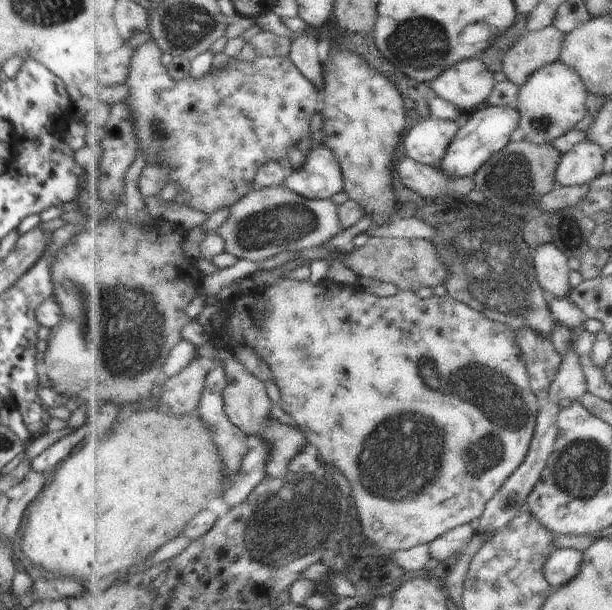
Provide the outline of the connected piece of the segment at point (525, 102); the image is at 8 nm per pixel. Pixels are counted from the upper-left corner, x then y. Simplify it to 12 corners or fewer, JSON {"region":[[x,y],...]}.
{"region":[[560,59],[516,103],[525,141],[551,145],[587,114],[588,89]]}

